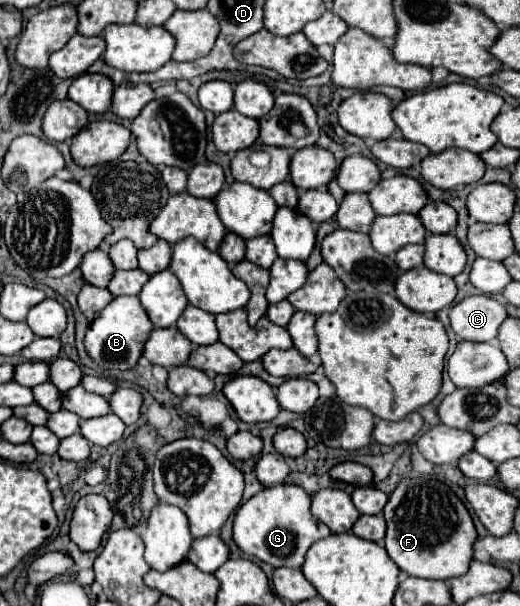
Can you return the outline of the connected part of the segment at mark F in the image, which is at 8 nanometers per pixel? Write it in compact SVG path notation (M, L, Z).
M428 475L404 479L392 491L382 515L388 525L384 537L386 551L408 575L452 579L468 571L472 561L472 545L478 533L468 509L446 483Z

